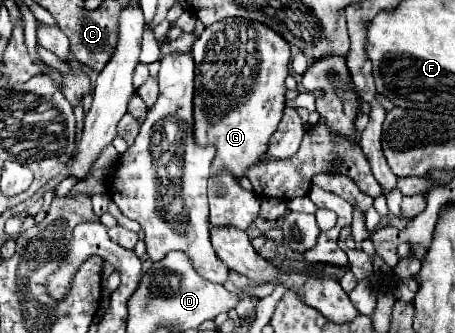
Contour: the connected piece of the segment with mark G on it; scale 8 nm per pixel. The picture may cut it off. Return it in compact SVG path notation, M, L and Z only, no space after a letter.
M235 18L235 22L219 20L211 28L205 28L199 36L199 42L193 44L193 60L195 60L195 140L199 144L211 142L215 146L215 160L211 164L211 172L227 168L239 176L247 172L251 164L257 162L259 154L267 150L267 142L271 134L277 130L285 108L285 78L289 74L291 46L287 40L275 30L267 28L259 22L247 22L243 18Z

